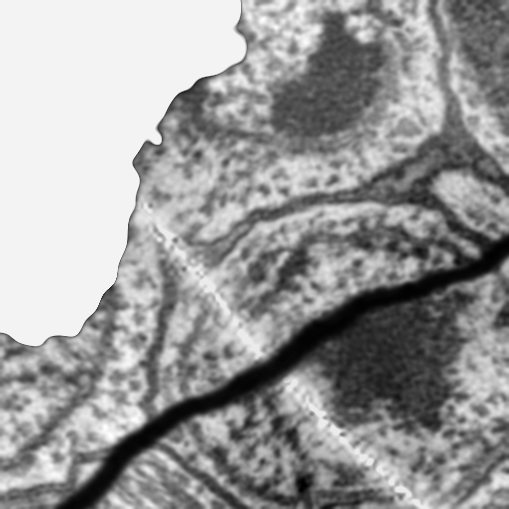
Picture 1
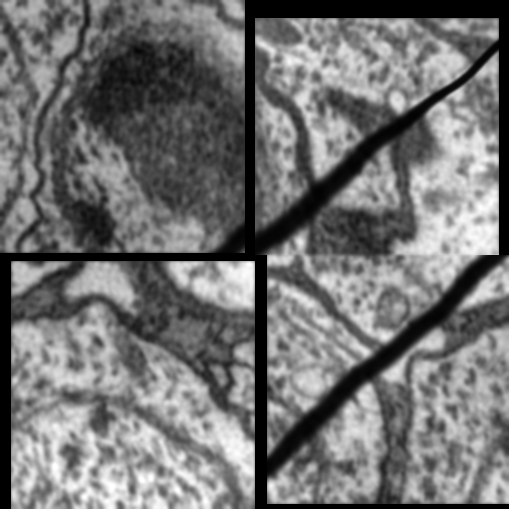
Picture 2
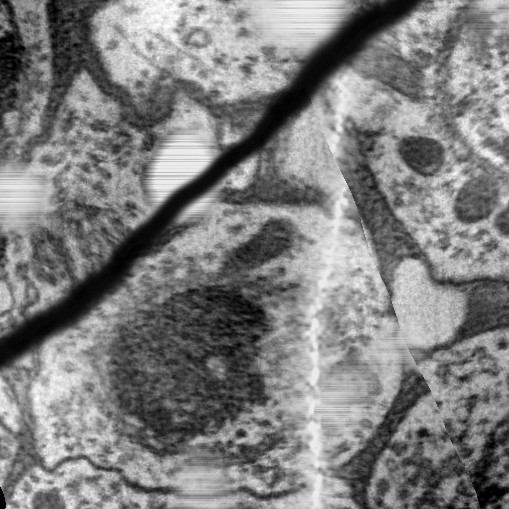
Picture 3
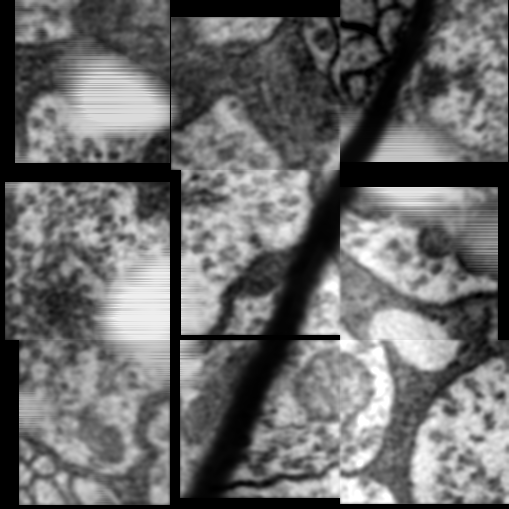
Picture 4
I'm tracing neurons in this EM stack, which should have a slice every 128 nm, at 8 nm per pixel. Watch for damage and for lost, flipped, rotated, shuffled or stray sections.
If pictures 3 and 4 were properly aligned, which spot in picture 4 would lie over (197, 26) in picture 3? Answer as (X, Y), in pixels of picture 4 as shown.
(146, 46)

